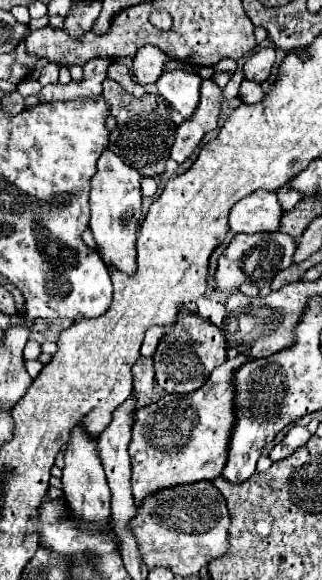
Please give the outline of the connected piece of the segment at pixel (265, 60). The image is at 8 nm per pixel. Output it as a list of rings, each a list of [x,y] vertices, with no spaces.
[[[266,47],[266,49],[260,49],[256,51],[242,67],[246,79],[250,81],[256,81],[256,83],[262,83],[268,79],[270,75],[270,69],[274,65],[274,49],[272,47]]]

